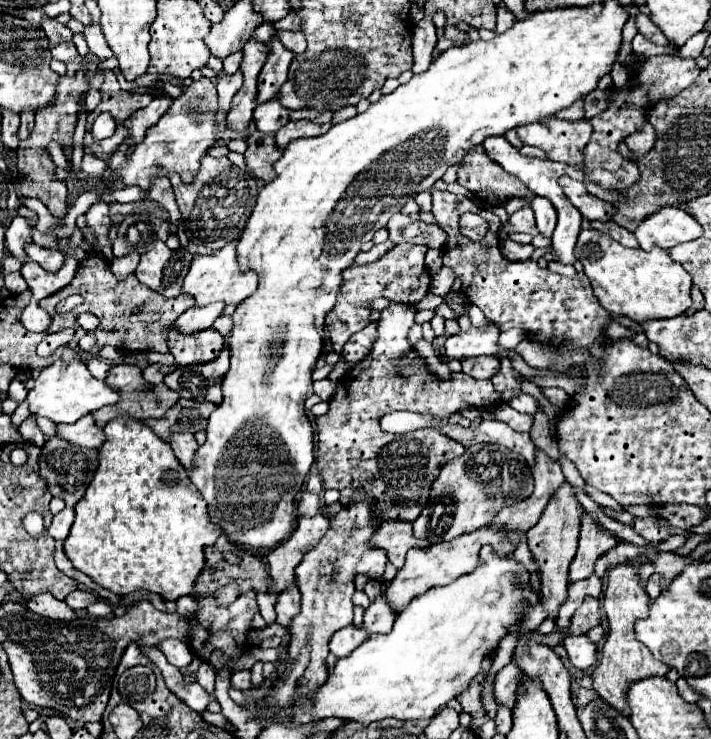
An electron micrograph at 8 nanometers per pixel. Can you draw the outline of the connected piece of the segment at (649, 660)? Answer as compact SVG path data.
M623 562L623 564L607 568L607 588L603 594L603 610L609 620L609 634L599 652L599 662L591 674L593 688L597 690L597 694L603 700L607 700L607 704L611 704L613 708L619 708L619 712L623 712L625 716L629 714L625 704L627 684L635 682L637 678L665 676L669 672L669 666L655 660L649 648L645 648L645 644L641 644L635 638L633 624L637 618L647 616L647 608L649 608L649 594L641 582L639 570L641 570L641 564L635 564L635 562Z

